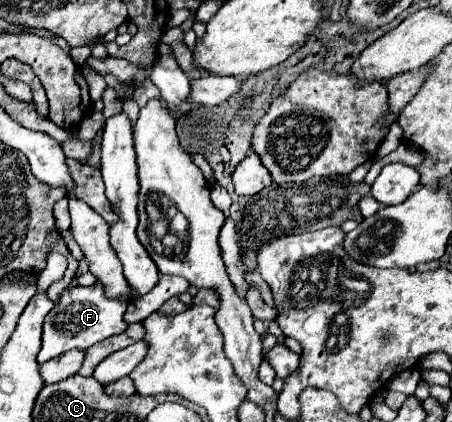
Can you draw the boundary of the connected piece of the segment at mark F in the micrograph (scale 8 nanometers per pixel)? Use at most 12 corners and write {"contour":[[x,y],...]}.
{"contour":[[65,290],[43,320],[43,364],[125,332],[129,300]]}

